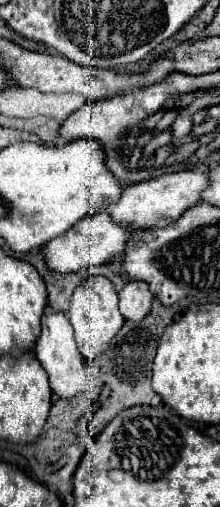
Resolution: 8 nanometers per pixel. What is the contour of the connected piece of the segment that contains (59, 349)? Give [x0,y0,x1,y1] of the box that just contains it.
[34,306,86,398]

